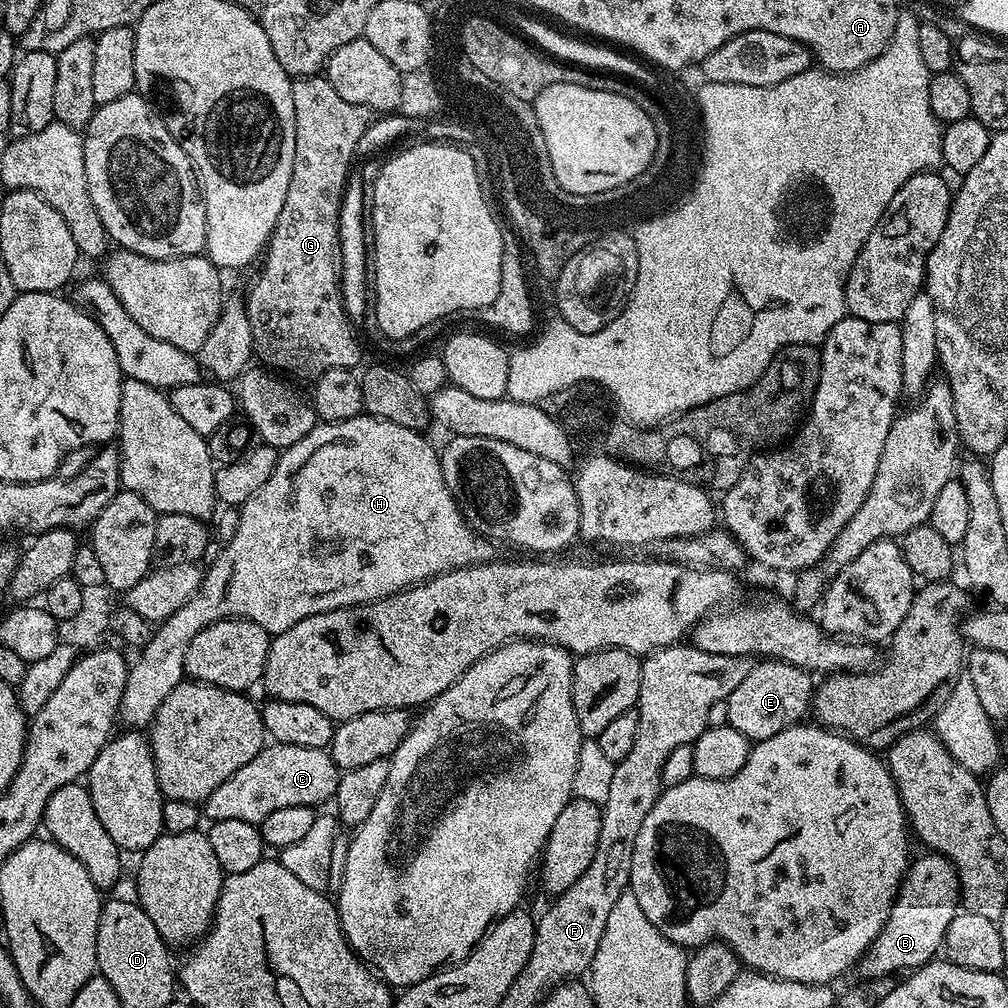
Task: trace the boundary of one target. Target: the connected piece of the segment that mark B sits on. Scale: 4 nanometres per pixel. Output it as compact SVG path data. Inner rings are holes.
M937 852L924 855L928 856L915 857L909 863L899 881L900 897L891 901L880 933L862 957L865 977L891 977L896 972L921 968L941 951L946 930L958 911L956 869Z

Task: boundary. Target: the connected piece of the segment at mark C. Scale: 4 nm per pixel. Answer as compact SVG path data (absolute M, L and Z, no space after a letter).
M269 743L242 770L238 770L218 790L203 801L202 812L209 821L242 818L242 822L259 825L266 814L282 806L316 808L331 801L340 784L342 769L332 761L331 751L323 748Z

